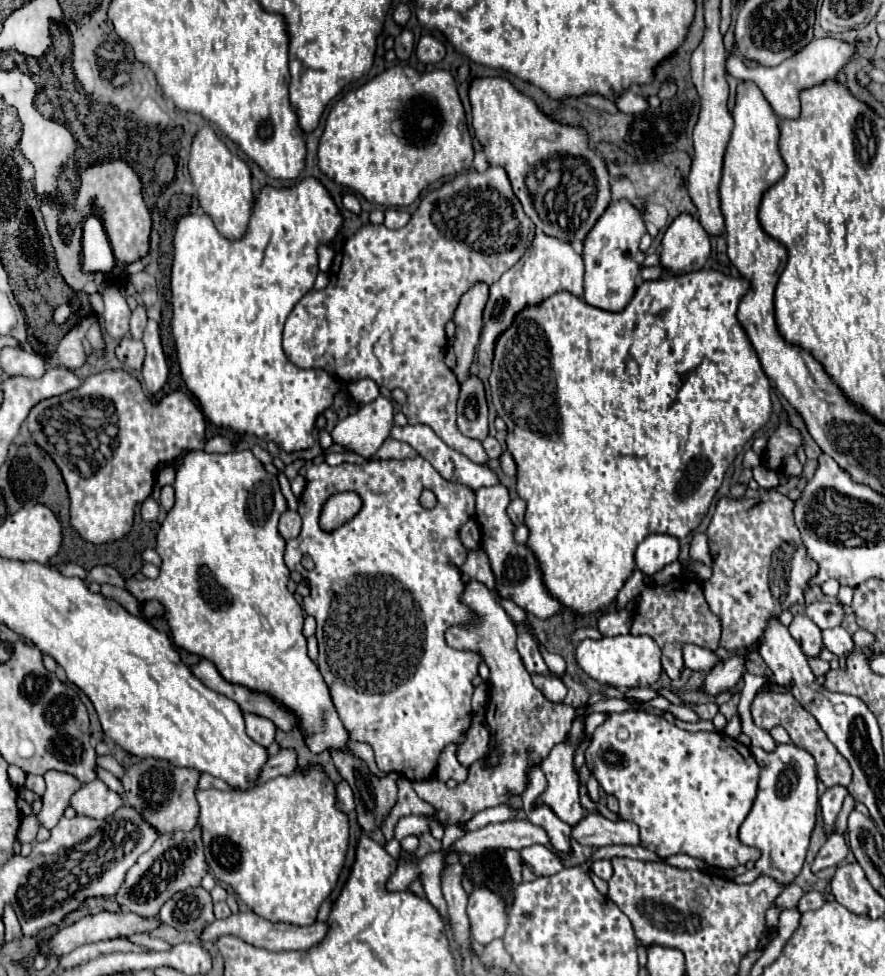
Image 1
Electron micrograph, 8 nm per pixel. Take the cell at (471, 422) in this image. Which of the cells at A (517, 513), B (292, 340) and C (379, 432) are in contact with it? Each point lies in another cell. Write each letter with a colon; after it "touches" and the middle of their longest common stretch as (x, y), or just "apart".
A: apart
B: touches (456, 419)
C: apart

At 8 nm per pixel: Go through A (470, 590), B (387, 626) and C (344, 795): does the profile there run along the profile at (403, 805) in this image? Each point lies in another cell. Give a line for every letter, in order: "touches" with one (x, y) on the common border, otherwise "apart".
A: touches (423, 800)
B: touches (406, 779)
C: apart

